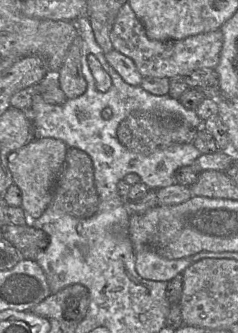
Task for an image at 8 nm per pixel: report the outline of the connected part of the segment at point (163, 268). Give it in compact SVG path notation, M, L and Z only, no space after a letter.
M151 247L136 249L134 255L137 273L143 279L153 281L169 282L193 263L190 257L166 259Z

